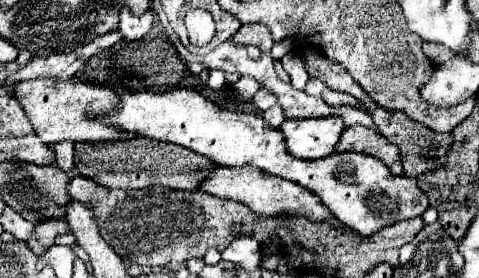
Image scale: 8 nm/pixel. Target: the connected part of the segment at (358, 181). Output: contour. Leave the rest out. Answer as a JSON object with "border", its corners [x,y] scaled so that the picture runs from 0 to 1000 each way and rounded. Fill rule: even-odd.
{"border":[[[359,320],[342,335],[251,327],[251,378],[221,421],[221,442],[251,471],[392,529],[451,594],[530,594],[589,644],[626,658],[660,694],[689,766],[752,853],[781,845],[839,788],[873,781],[894,752],[894,716],[873,680],[868,644],[818,629],[793,572],[756,550],[693,550],[656,579],[618,572],[601,558],[589,478],[555,450],[547,421],[459,392],[405,320]]]}

